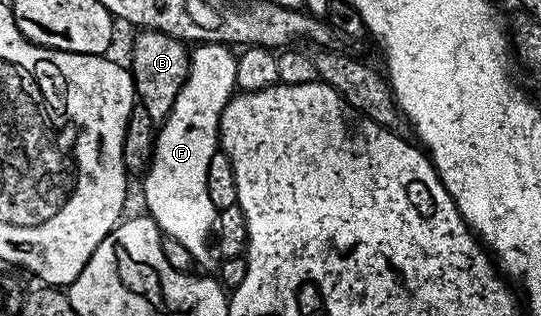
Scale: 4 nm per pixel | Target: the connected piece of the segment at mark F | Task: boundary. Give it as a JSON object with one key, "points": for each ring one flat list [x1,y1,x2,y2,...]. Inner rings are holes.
{"points":[[218,42,199,44,190,51,191,67,187,79,177,92,173,108,168,112,157,130,155,152,150,166,147,168,143,182,143,202,146,213,158,224,160,231,166,237,175,238,182,247,192,253,194,261,201,264,213,258,213,250,207,247,207,237,212,237,217,226,217,211,213,200,209,200,209,188,205,188,205,172,209,172,209,160,217,152,219,146,219,121,221,112,226,108,228,100,236,93,235,73,236,55,232,47]]}

